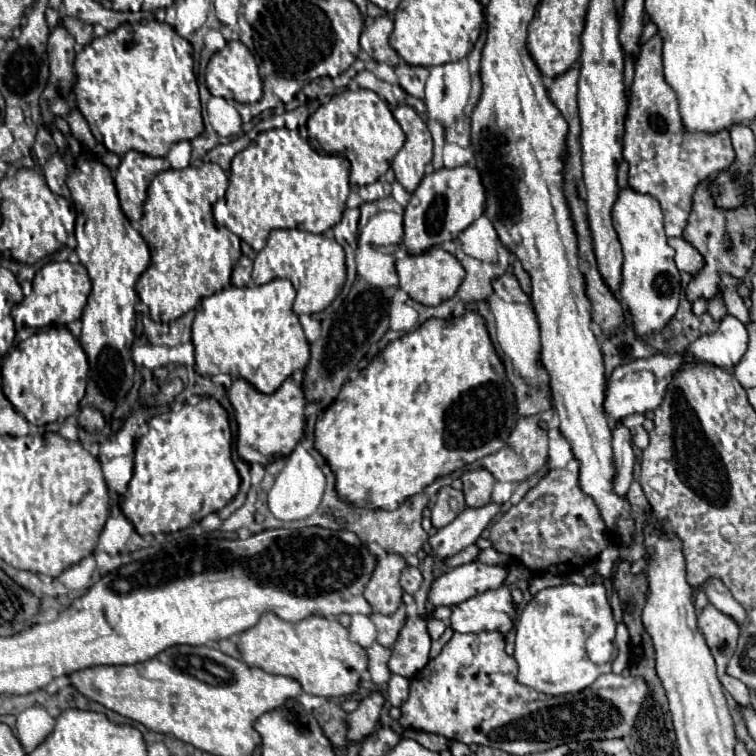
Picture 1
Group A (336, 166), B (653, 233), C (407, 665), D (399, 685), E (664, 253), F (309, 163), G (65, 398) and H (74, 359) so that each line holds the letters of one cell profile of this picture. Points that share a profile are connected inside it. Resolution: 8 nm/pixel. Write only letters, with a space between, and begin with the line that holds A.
A F
B E
C
D
G H

